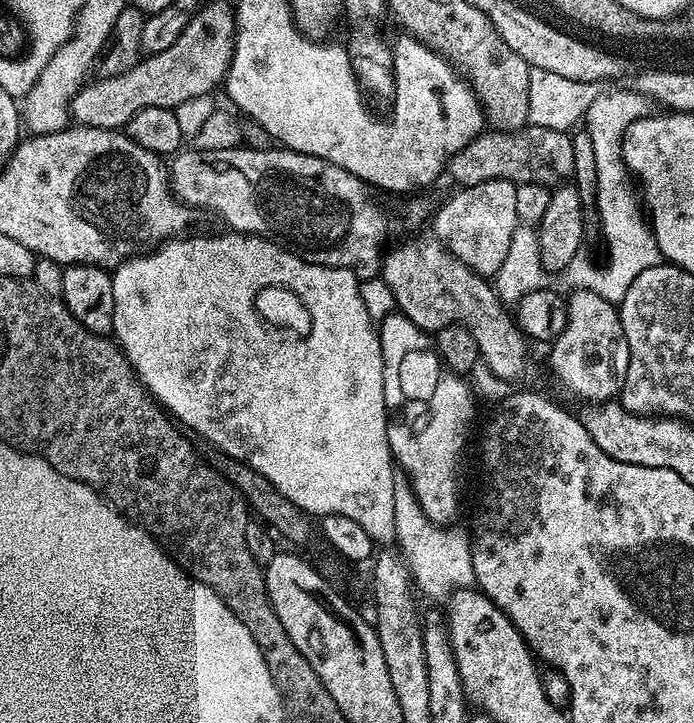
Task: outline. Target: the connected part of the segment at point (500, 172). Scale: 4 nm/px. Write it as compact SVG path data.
M528 124L510 132L491 129L480 133L451 157L446 170L459 187L472 188L482 182L504 180L515 185L537 182L550 188L569 179L573 168L574 146L567 131Z

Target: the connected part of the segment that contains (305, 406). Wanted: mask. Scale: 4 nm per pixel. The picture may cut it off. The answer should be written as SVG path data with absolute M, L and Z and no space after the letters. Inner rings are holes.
M224 230L221 236L188 236L192 234L184 234L179 238L173 238L164 241L163 244L145 251L143 254L137 254L131 260L125 260L111 273L113 290L114 290L114 310L113 310L113 326L112 332L117 344L120 345L124 356L132 363L132 368L135 370L144 387L160 401L161 405L189 433L197 432L201 436L201 441L207 442L221 448L226 454L230 454L234 458L238 458L243 464L248 464L254 470L258 470L258 474L262 474L267 480L275 486L279 492L286 494L286 498L290 498L290 502L294 502L300 507L303 512L311 514L316 518L323 518L330 514L342 514L346 518L354 518L354 522L358 522L362 526L362 530L366 530L366 534L370 534L370 538L377 545L388 546L396 539L395 524L394 524L394 488L398 485L398 472L394 467L394 457L390 446L388 445L388 412L384 409L384 363L382 362L382 346L380 345L380 333L377 325L370 322L367 314L367 308L362 302L362 295L359 293L361 281L358 279L355 272L351 268L335 268L334 266L322 266L314 262L306 262L300 256L295 256L293 252L289 252L287 248L276 244L268 239L267 236L253 236L251 232L238 232L235 230ZM266 288L289 288L294 294L298 294L298 298L302 298L302 302L308 307L310 313L310 321L312 320L312 329L309 330L308 336L304 336L301 340L287 340L281 329L271 327L265 324L264 319L260 316L260 308L258 307L258 297ZM196 400L232 400L232 404L196 404Z

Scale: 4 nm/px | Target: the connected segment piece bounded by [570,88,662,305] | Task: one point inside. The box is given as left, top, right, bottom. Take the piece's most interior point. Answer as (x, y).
(632, 247)

